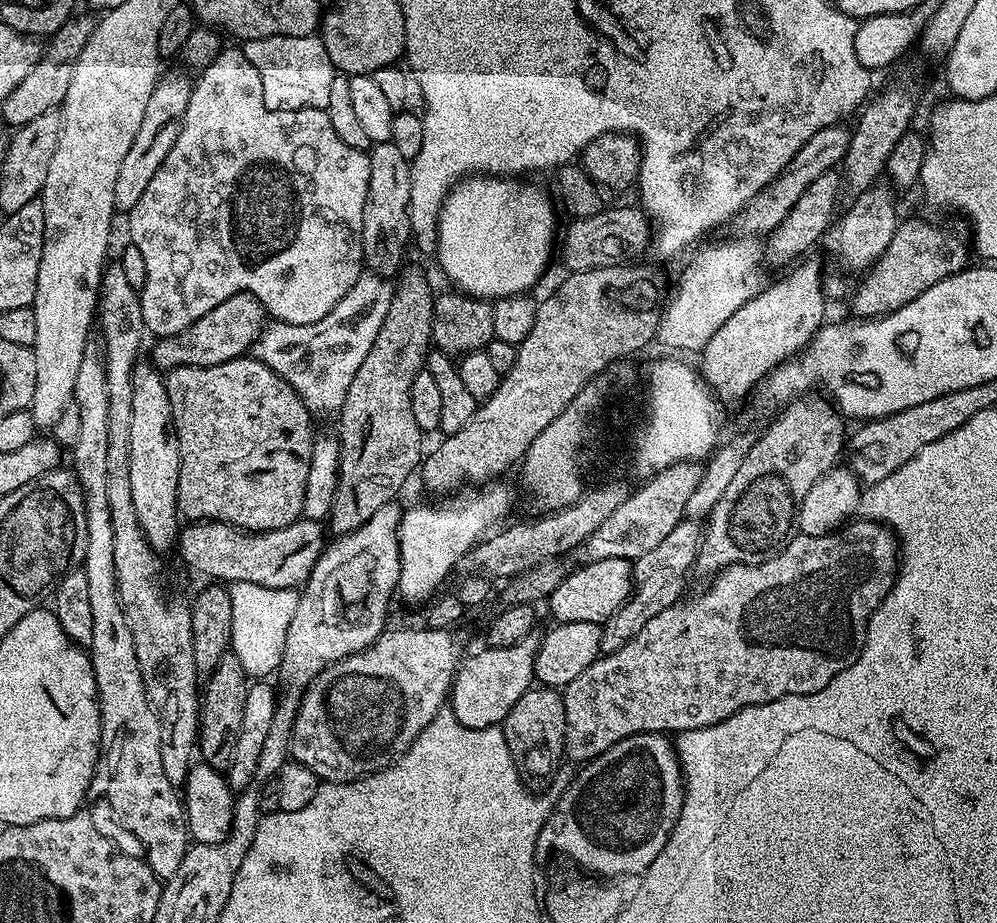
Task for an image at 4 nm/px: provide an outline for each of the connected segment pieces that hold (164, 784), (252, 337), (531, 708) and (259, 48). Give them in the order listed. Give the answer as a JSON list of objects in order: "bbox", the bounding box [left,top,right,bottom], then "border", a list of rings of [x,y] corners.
[{"bbox":[70,342,190,882],"border":[[[89,342],[86,354],[82,354],[82,363],[74,381],[72,403],[78,406],[82,419],[78,422],[78,442],[70,450],[72,456],[71,471],[84,491],[84,509],[86,510],[86,554],[82,571],[86,574],[90,597],[92,633],[86,645],[92,658],[92,669],[96,679],[96,696],[100,700],[100,761],[96,763],[95,783],[100,784],[116,820],[144,847],[143,859],[148,861],[150,870],[161,882],[166,882],[182,866],[182,858],[190,847],[188,819],[184,817],[184,801],[177,785],[166,778],[162,770],[162,730],[160,719],[156,717],[152,703],[148,701],[146,686],[142,682],[142,670],[138,666],[138,654],[134,654],[134,634],[130,634],[130,625],[122,610],[118,598],[118,586],[114,574],[114,525],[110,522],[110,501],[106,498],[106,449],[108,433],[108,395],[106,394],[106,362],[104,350],[99,343]]]},{"bbox":[150,292,267,370],"border":[[[239,292],[234,294],[234,298],[226,298],[226,302],[222,302],[222,306],[214,306],[214,310],[210,310],[210,314],[198,318],[198,322],[194,322],[186,330],[182,330],[173,336],[159,337],[155,341],[156,349],[150,356],[151,363],[161,370],[171,370],[182,366],[194,366],[195,368],[218,366],[222,362],[237,360],[238,357],[245,355],[255,345],[256,340],[266,327],[267,320],[267,312],[265,312],[261,303],[248,292]]]},{"bbox":[502,686,566,781],"border":[[[543,686],[529,688],[522,698],[518,698],[518,702],[514,702],[502,727],[506,746],[510,746],[510,754],[521,777],[529,781],[548,780],[559,770],[560,760],[565,759],[566,706],[563,695],[557,689]]]},{"bbox":[242,36,338,108],"border":[[[275,36],[249,40],[242,51],[250,58],[250,66],[258,70],[262,78],[264,101],[271,108],[323,108],[330,102],[330,82],[338,75],[332,67],[326,46],[321,37],[310,36]]]}]

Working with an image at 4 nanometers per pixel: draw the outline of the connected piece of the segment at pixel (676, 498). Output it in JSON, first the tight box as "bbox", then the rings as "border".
{"bbox":[578,460,702,561],"border":[[[683,460],[681,464],[671,464],[666,470],[657,472],[655,476],[645,479],[640,489],[629,491],[626,502],[618,506],[590,534],[587,541],[578,548],[579,554],[588,560],[601,560],[602,558],[622,558],[623,560],[636,561],[642,558],[642,554],[654,550],[674,526],[678,526],[685,517],[686,502],[690,500],[690,494],[694,486],[698,486],[702,468],[699,463]]]}

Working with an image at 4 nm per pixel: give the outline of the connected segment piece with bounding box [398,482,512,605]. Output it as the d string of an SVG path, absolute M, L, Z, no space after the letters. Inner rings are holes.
M504 482L489 483L473 491L476 492L473 496L456 504L448 504L445 508L431 508L428 504L420 504L401 515L399 599L404 599L408 604L423 605L441 591L440 583L448 575L453 575L458 561L480 543L485 535L484 527L511 510L512 492L500 483Z

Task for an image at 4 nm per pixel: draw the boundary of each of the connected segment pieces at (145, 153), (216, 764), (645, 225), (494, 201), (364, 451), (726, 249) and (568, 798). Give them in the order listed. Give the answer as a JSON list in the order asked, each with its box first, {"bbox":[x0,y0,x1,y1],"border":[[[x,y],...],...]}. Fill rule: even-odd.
[{"bbox":[114,75,193,214],"border":[[[168,75],[156,83],[154,94],[150,94],[150,103],[146,105],[146,115],[142,117],[142,126],[118,170],[118,179],[114,185],[117,213],[127,214],[134,206],[138,206],[138,198],[142,198],[146,186],[150,186],[150,178],[154,178],[154,174],[158,174],[158,166],[166,162],[166,154],[170,154],[170,146],[174,146],[180,133],[180,123],[190,102],[192,85],[193,81],[184,76]]]},{"bbox":[198,650,250,770],"border":[[[229,650],[214,666],[214,670],[203,681],[202,695],[200,696],[200,730],[198,733],[198,756],[203,763],[217,770],[226,770],[232,765],[232,759],[235,754],[235,747],[238,743],[238,736],[242,729],[242,710],[248,693],[250,677],[248,672],[242,666],[242,662],[236,656],[236,653]]]},{"bbox":[558,207,654,273],"border":[[[601,207],[598,214],[581,216],[571,221],[568,229],[563,229],[558,244],[558,256],[564,259],[569,273],[603,268],[619,268],[627,265],[635,256],[649,251],[654,240],[654,228],[649,217],[639,207],[608,208]],[[564,240],[564,241],[563,241]]]},{"bbox":[434,174,558,302],"border":[[[473,174],[458,180],[452,191],[444,199],[444,205],[438,218],[436,227],[436,247],[434,256],[440,259],[440,268],[448,275],[449,285],[455,286],[459,291],[465,292],[467,296],[479,296],[481,300],[495,302],[504,296],[519,296],[532,290],[532,287],[540,280],[540,275],[548,268],[548,259],[554,256],[554,245],[558,240],[558,228],[556,232],[556,208],[557,205],[548,201],[548,196],[536,184],[523,184],[523,179],[509,178],[506,176],[486,176]]]},{"bbox":[330,272,434,534],"border":[[[412,272],[400,281],[395,281],[390,310],[386,310],[386,318],[382,322],[382,330],[378,330],[378,338],[374,338],[374,346],[370,346],[370,354],[358,366],[358,374],[354,374],[354,382],[350,382],[350,390],[346,390],[344,405],[338,410],[340,416],[340,477],[334,494],[330,521],[336,534],[353,532],[371,518],[382,506],[393,503],[396,495],[404,488],[404,483],[419,469],[425,455],[425,433],[421,432],[418,421],[410,407],[410,386],[414,386],[414,378],[425,371],[428,354],[433,347],[432,319],[434,318],[434,291],[428,280],[420,272]]]},{"bbox":[659,238,762,354],"border":[[[735,238],[736,240],[724,240],[721,244],[708,244],[700,252],[700,260],[692,260],[684,268],[680,276],[680,285],[676,288],[676,297],[668,304],[668,309],[663,309],[660,318],[659,343],[664,343],[668,348],[685,348],[693,354],[699,353],[714,338],[714,330],[734,314],[750,298],[754,298],[762,287],[760,281],[760,264],[762,260],[762,248],[755,244],[752,238]]]},{"bbox":[546,732,684,872],"border":[[[639,732],[630,738],[622,738],[622,742],[614,742],[610,750],[587,761],[581,767],[584,769],[569,782],[568,789],[561,794],[560,800],[558,796],[546,825],[547,851],[563,849],[574,852],[576,860],[580,861],[582,856],[582,860],[586,860],[590,866],[610,872],[636,871],[646,863],[659,860],[664,853],[660,845],[668,845],[668,840],[675,833],[676,822],[681,819],[684,811],[684,773],[680,770],[680,761],[681,757],[677,756],[673,741],[663,732]],[[606,812],[614,818],[614,828],[618,830],[616,836],[612,836],[610,840],[616,840],[618,844],[610,844],[606,852],[592,846],[588,848],[586,842],[580,838],[580,828],[574,822],[582,822],[582,816],[590,818],[592,814]]]}]

